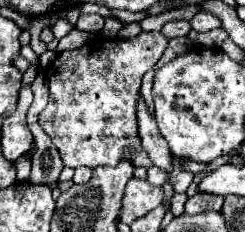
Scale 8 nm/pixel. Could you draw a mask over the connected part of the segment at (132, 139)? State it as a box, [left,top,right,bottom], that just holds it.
[38,32,168,170]

